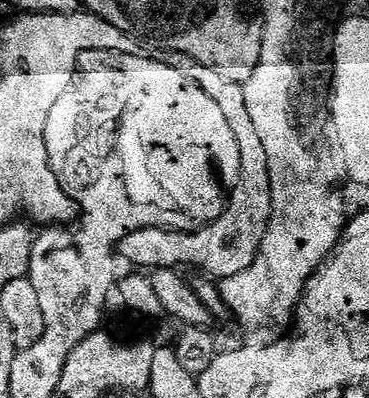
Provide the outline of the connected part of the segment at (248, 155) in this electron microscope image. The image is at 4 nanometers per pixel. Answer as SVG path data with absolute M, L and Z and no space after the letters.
M162 51L159 60L160 63L171 66L171 70L179 70L184 76L194 80L207 95L219 102L219 110L223 110L227 122L231 122L231 130L235 130L235 142L239 142L241 174L232 185L234 188L233 192L231 188L225 213L214 224L187 232L170 232L167 228L135 230L122 238L119 256L133 264L137 256L152 254L153 240L161 240L161 256L166 265L190 264L191 267L202 268L205 272L221 272L225 276L234 276L247 270L247 266L251 266L251 262L257 257L263 234L273 213L267 150L263 150L263 141L255 130L255 122L251 122L251 114L247 114L244 87L236 79L230 78L224 71L203 66L203 62L195 62L195 58L182 52Z

